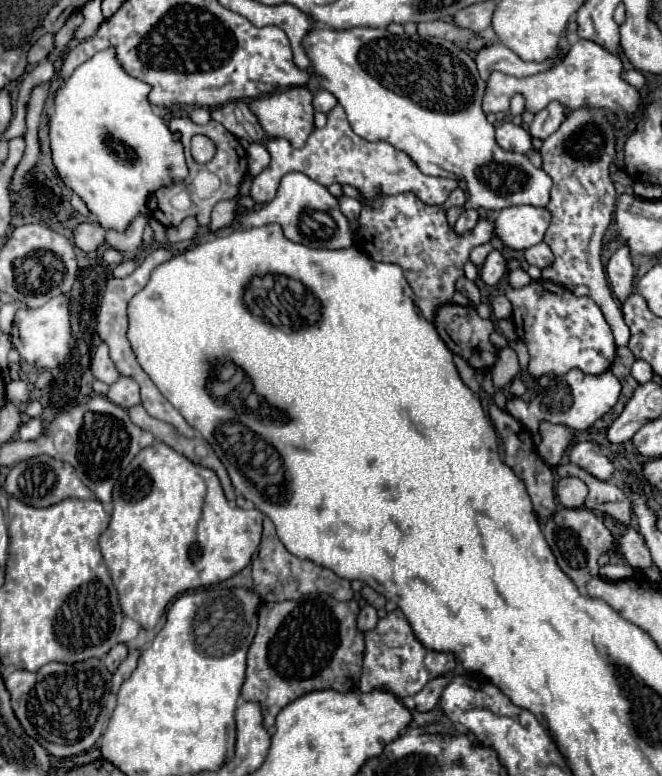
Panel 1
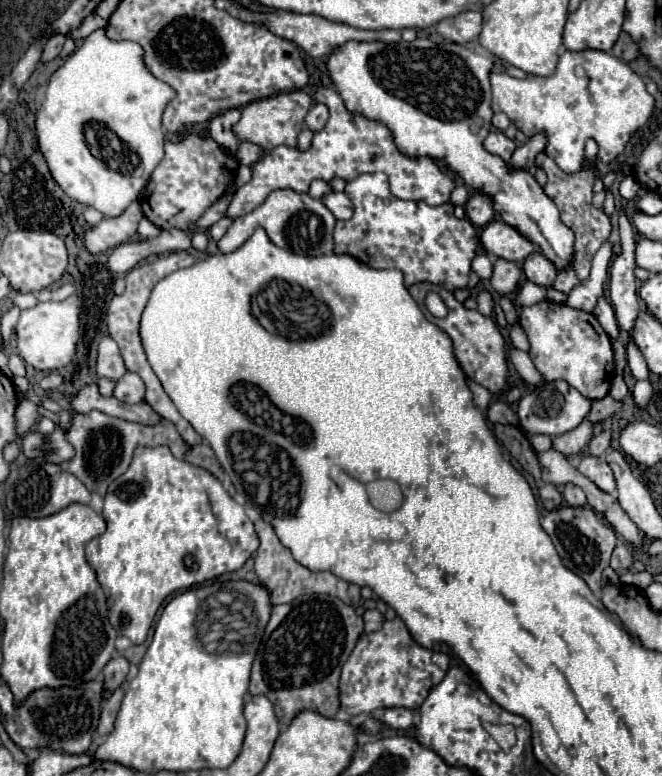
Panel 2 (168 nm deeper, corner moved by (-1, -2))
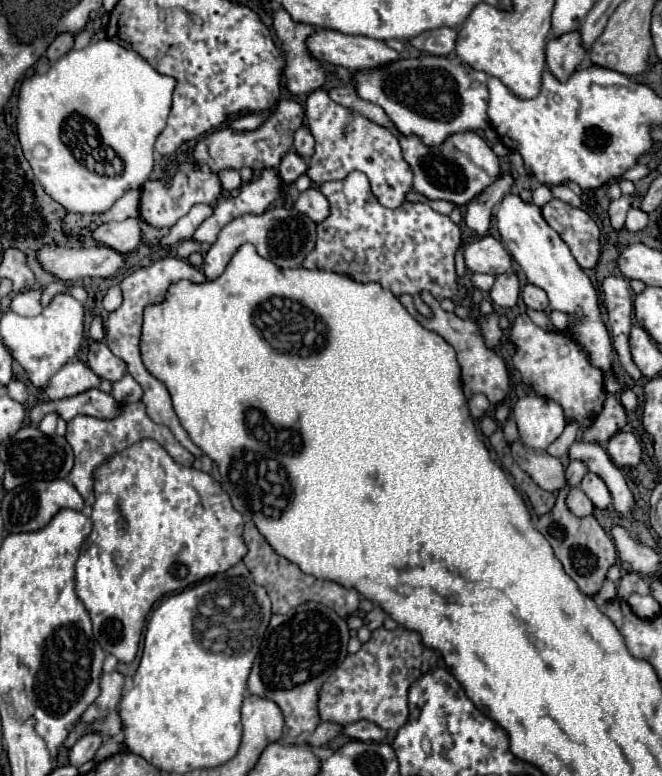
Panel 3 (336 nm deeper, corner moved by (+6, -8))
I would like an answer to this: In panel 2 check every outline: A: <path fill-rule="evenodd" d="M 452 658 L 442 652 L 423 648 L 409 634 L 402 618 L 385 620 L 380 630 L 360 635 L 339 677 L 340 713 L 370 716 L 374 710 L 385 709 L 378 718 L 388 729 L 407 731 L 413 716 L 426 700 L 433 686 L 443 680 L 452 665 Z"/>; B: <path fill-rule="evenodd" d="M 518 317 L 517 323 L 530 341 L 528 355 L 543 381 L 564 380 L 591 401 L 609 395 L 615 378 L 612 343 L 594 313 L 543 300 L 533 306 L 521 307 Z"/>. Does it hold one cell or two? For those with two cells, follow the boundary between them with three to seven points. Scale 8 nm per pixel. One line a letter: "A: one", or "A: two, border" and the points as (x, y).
A: two, border (385, 709), (387, 707), (406, 707), (415, 711)
B: one

